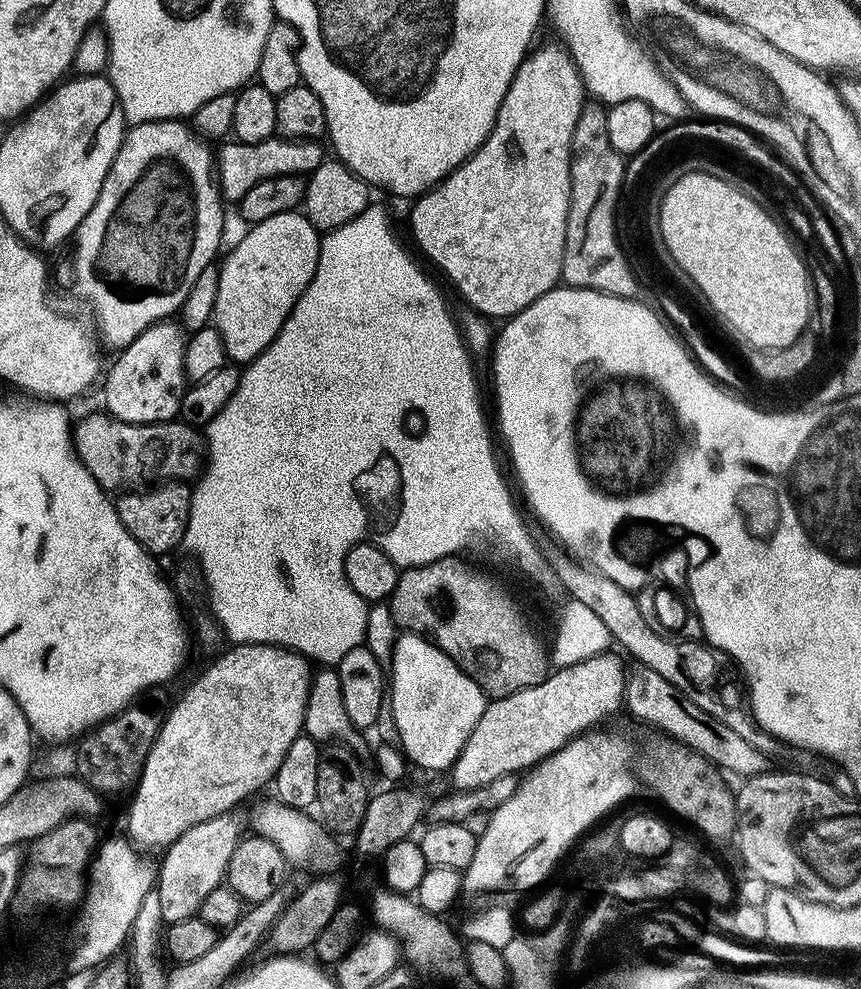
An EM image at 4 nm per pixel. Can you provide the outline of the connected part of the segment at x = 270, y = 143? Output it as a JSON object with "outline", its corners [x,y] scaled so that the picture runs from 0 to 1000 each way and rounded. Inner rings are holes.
{"outline":[[[317,140],[304,144],[260,144],[254,147],[249,158],[251,181],[256,187],[256,197],[261,203],[278,204],[286,192],[300,188],[300,184],[309,184],[309,180],[324,178],[357,179],[379,161],[375,145],[366,142],[332,142]]]}

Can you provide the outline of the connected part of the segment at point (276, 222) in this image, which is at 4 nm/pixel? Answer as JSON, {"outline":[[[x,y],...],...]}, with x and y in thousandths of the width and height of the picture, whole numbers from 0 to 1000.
{"outline":[[[347,213],[332,216],[318,216],[318,220],[309,220],[309,224],[294,226],[288,236],[269,251],[269,256],[254,264],[256,280],[253,281],[253,301],[246,310],[245,327],[258,342],[258,350],[262,350],[265,364],[283,370],[295,363],[328,334],[337,313],[351,301],[355,289],[360,289],[360,281],[365,281],[365,273],[369,269],[373,236]]]}

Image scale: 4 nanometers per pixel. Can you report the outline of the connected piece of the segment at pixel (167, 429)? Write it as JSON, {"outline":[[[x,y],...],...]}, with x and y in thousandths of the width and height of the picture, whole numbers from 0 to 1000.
{"outline":[[[115,416],[95,422],[89,429],[87,426],[86,452],[93,468],[100,471],[100,475],[105,475],[114,491],[122,497],[135,499],[141,495],[177,491],[182,487],[223,487],[233,480],[239,468],[239,445],[231,432],[213,428],[208,424],[196,425],[194,429],[152,429],[127,421],[124,416]]]}

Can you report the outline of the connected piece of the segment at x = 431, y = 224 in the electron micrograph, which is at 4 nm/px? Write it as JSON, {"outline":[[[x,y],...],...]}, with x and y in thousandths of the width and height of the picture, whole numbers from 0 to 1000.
{"outline":[[[649,43],[632,44],[627,50],[614,52],[607,63],[602,67],[598,79],[588,91],[588,99],[583,99],[583,107],[576,116],[574,127],[545,162],[539,162],[511,185],[498,190],[491,198],[482,199],[479,210],[479,243],[488,250],[488,255],[525,286],[525,291],[545,307],[549,316],[563,322],[585,320],[593,322],[600,320],[607,311],[616,309],[625,301],[630,301],[652,286],[653,265],[655,264],[655,246],[657,245],[657,229],[660,228],[660,209],[664,199],[662,188],[662,168],[664,167],[664,141],[667,127],[671,123],[671,115],[678,110],[681,104],[681,90],[674,72],[669,70],[668,63],[659,49]]]}

